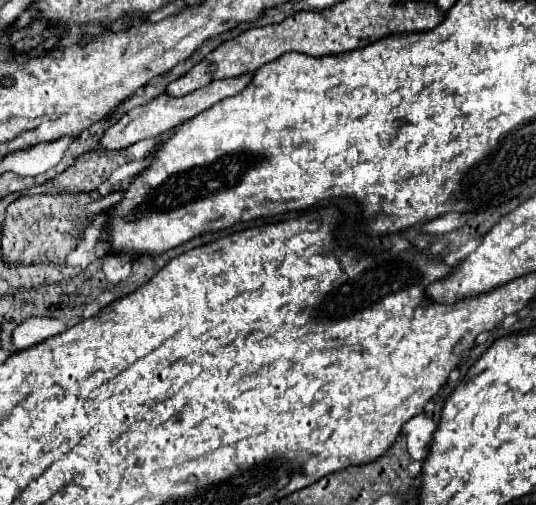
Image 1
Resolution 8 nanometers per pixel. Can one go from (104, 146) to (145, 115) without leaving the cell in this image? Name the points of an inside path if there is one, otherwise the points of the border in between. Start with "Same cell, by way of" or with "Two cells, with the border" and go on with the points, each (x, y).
Same cell, by way of (119, 138)

